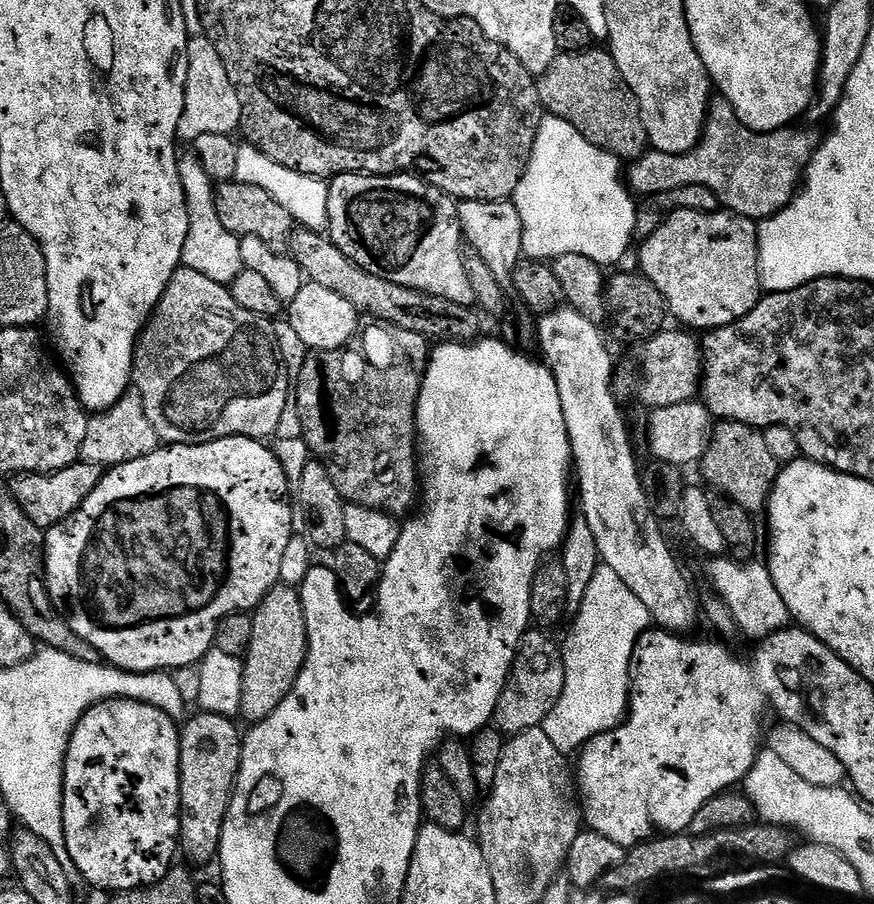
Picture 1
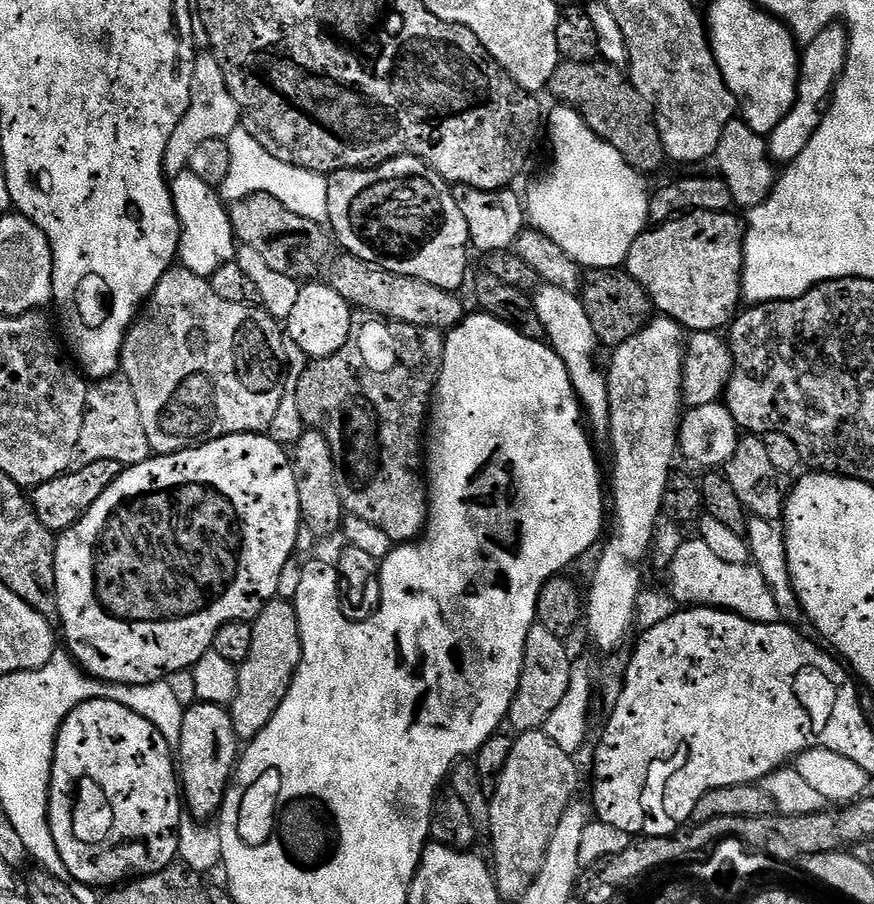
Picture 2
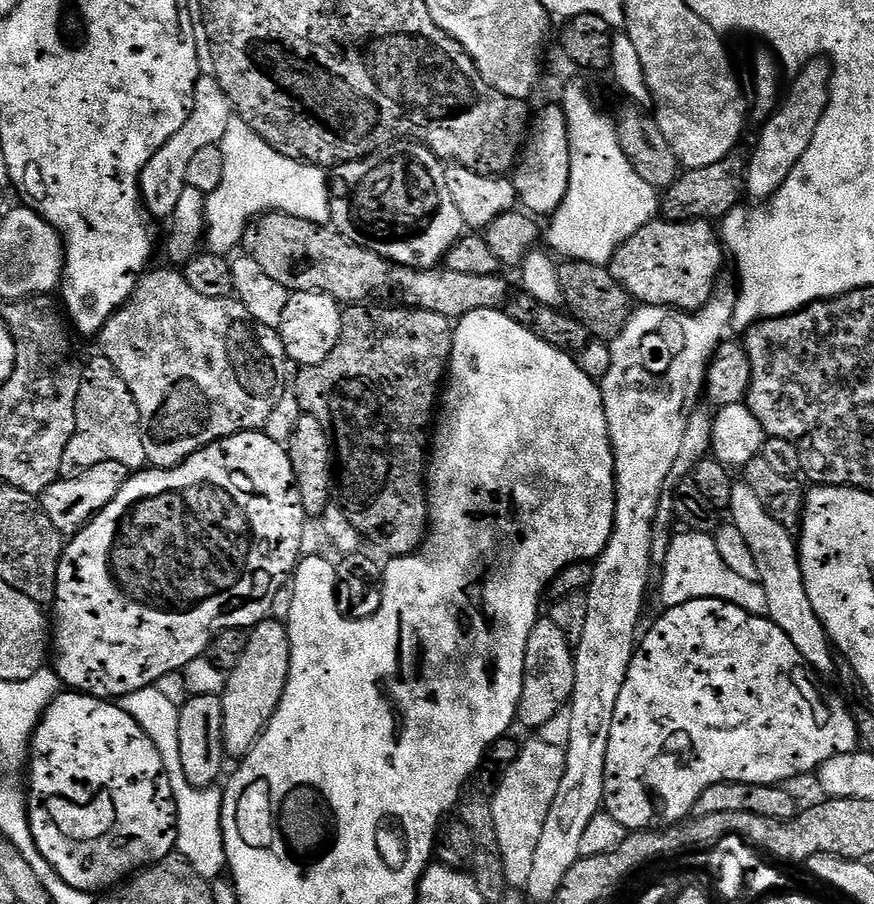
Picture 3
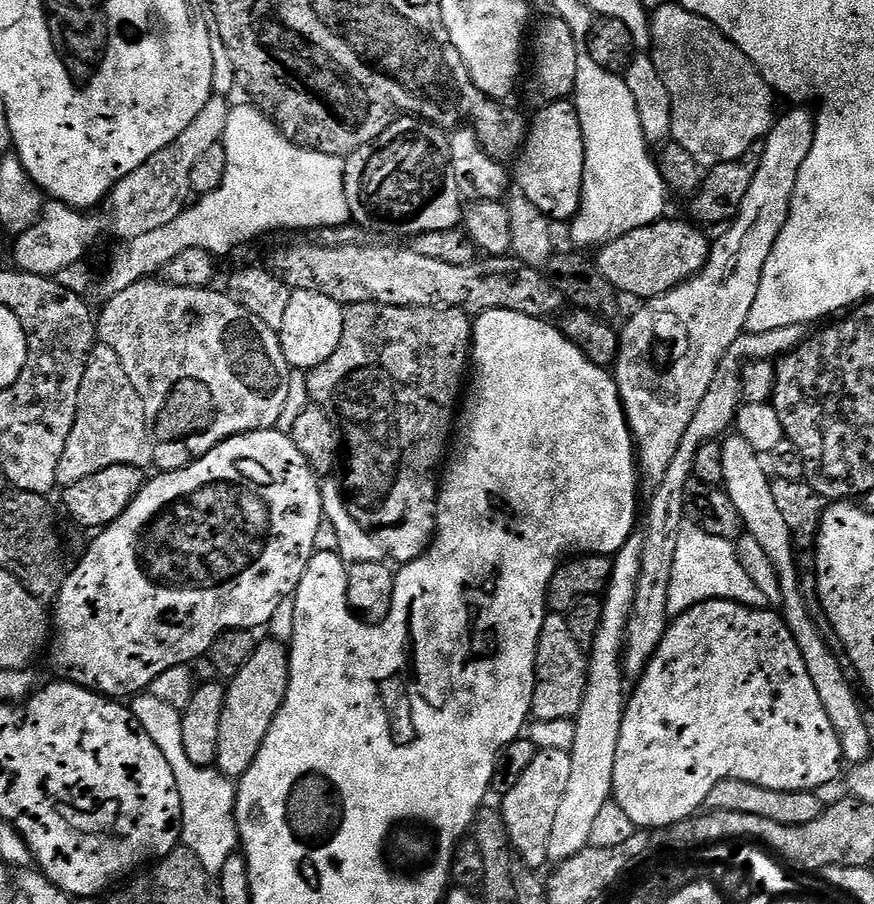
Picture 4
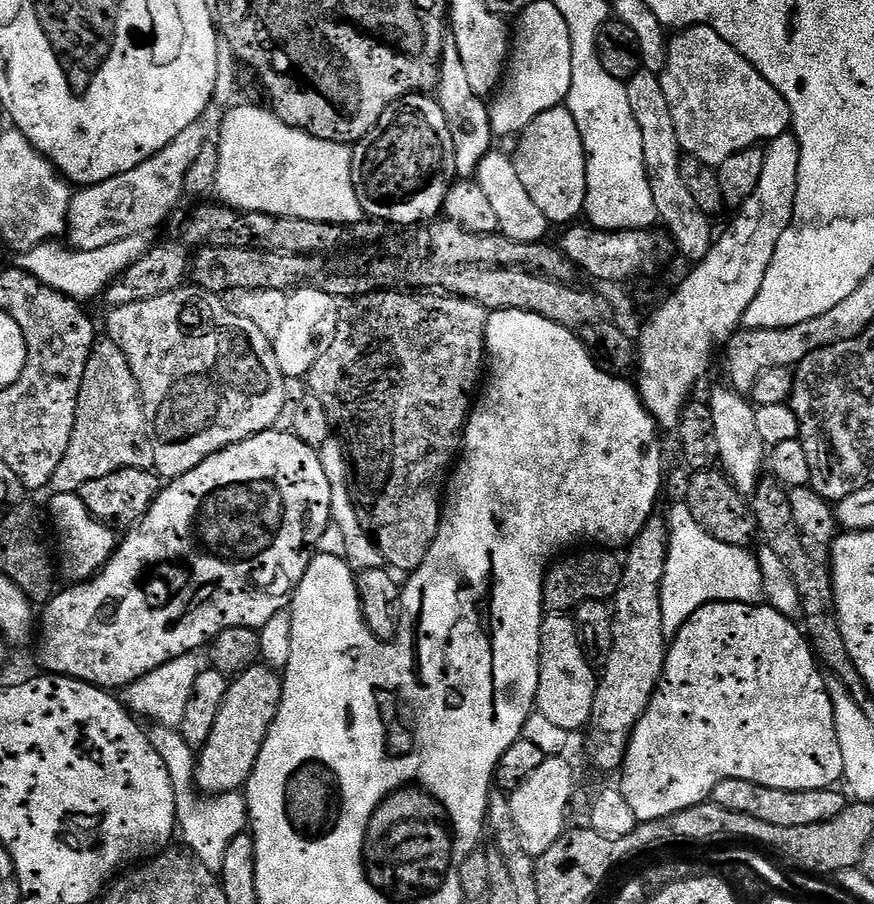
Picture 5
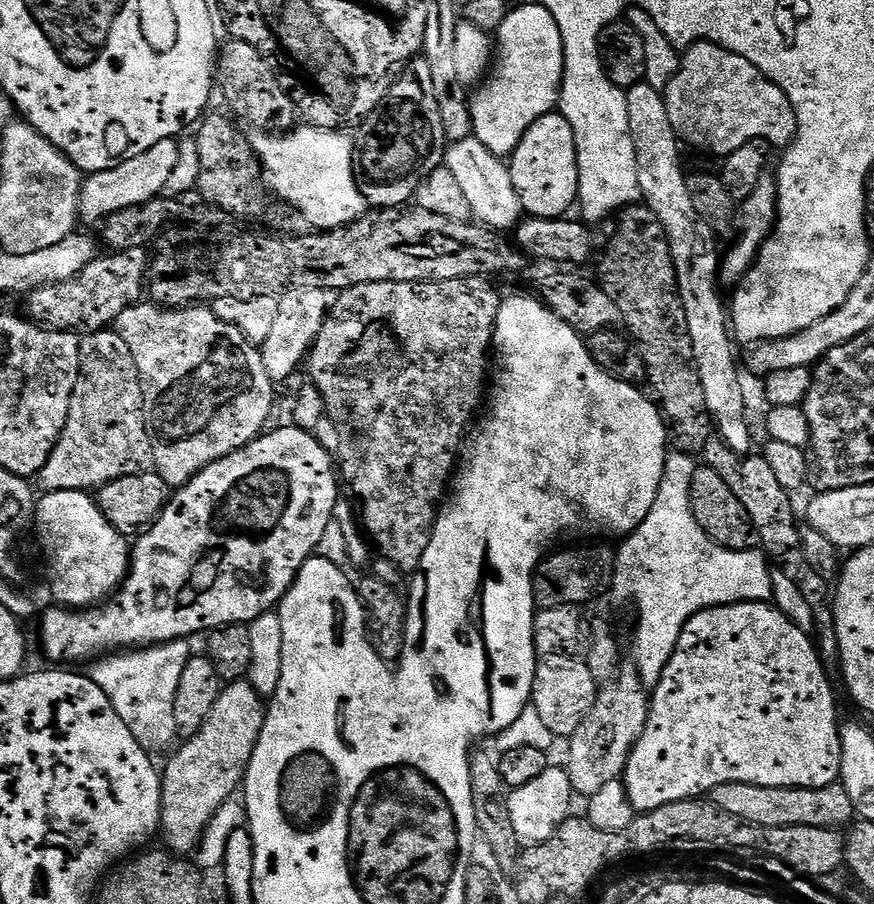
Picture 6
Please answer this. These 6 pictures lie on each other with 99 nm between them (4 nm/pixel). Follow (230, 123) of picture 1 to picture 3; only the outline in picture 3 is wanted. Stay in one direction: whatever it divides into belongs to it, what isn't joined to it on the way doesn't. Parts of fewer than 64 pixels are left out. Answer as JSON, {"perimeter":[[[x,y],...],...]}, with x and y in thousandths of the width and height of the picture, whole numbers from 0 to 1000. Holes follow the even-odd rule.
{"perimeter":[[[230,82],[222,100],[222,117],[219,126],[213,131],[208,144],[199,148],[182,164],[172,175],[172,179],[162,188],[160,194],[160,216],[165,222],[165,229],[175,240],[188,239],[195,241],[199,237],[199,228],[204,228],[204,218],[208,210],[215,207],[213,201],[213,187],[235,162],[251,159],[259,148],[259,139],[268,131],[265,114],[261,112],[261,105],[254,100],[254,95],[246,83]]]}

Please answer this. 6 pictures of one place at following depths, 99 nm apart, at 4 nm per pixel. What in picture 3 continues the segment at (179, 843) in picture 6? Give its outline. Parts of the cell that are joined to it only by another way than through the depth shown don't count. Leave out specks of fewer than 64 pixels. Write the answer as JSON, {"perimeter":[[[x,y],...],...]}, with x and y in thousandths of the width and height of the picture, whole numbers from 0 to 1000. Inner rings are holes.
{"perimeter":[[[308,684],[284,699],[281,723],[277,723],[277,732],[260,744],[261,758],[252,770],[256,830],[262,837],[283,836],[318,785],[332,746],[333,722],[328,689],[320,687],[319,690],[315,684]]]}

